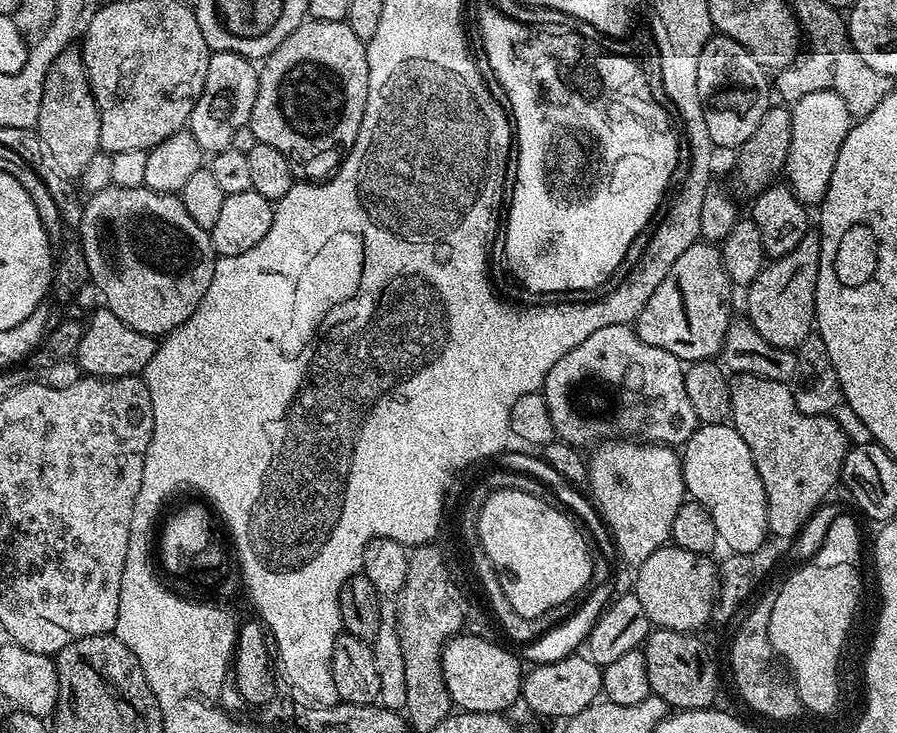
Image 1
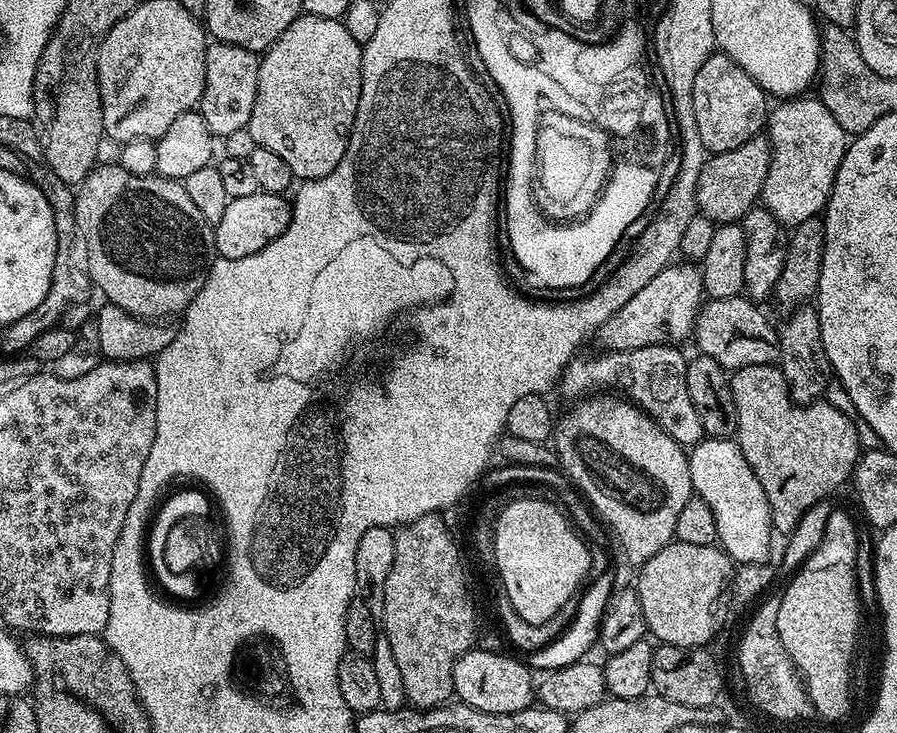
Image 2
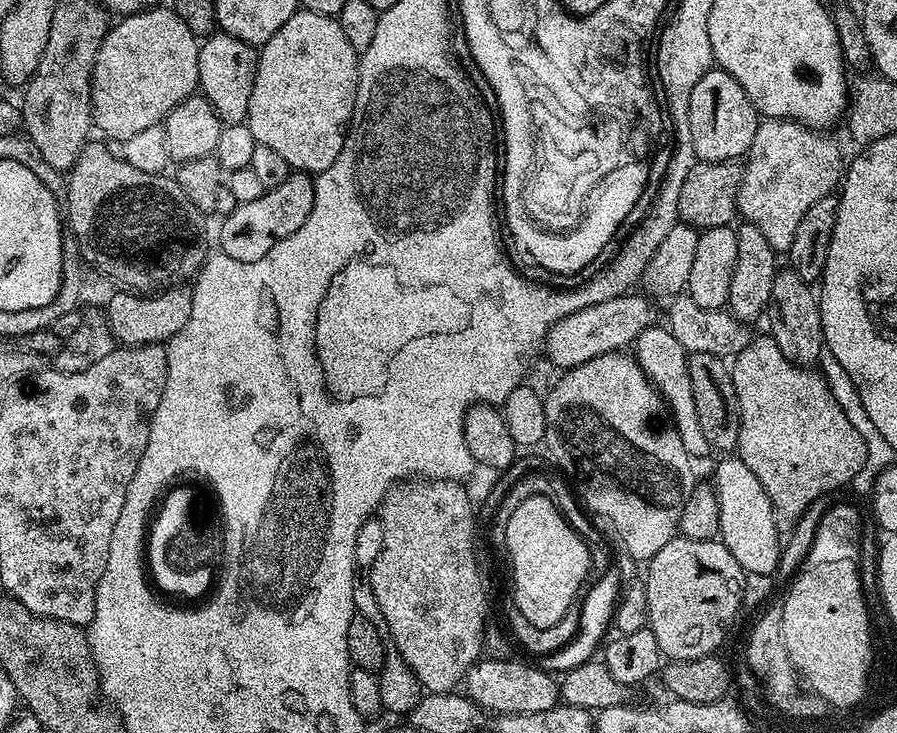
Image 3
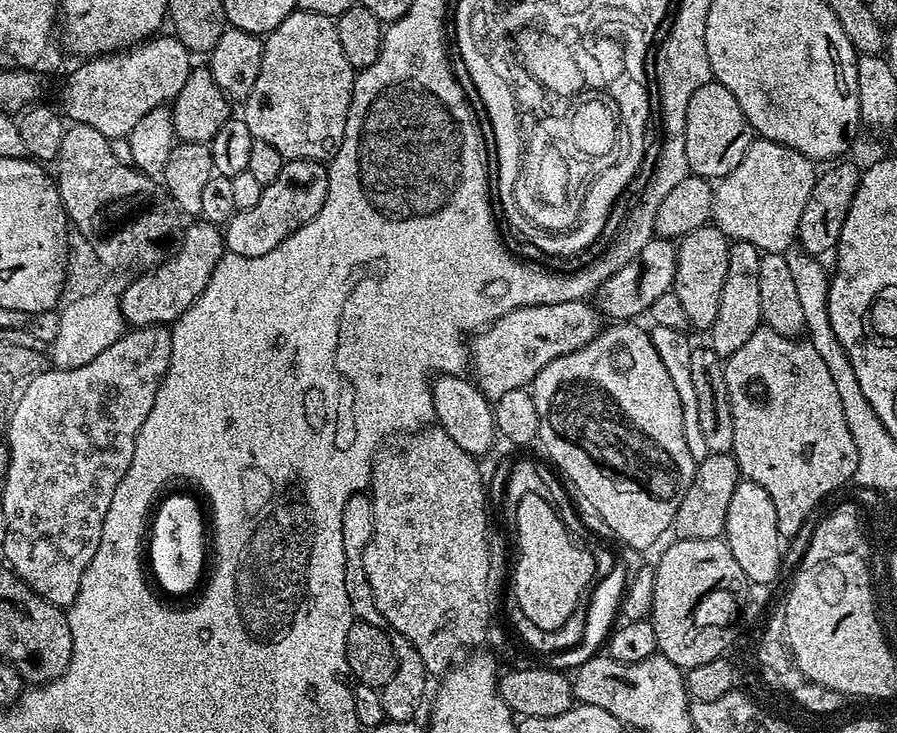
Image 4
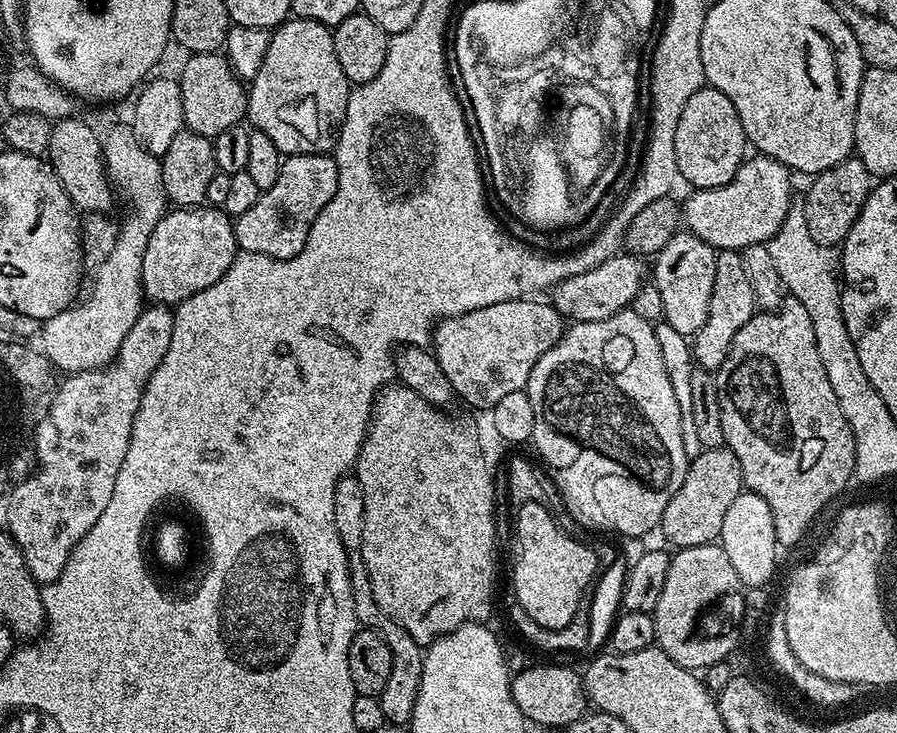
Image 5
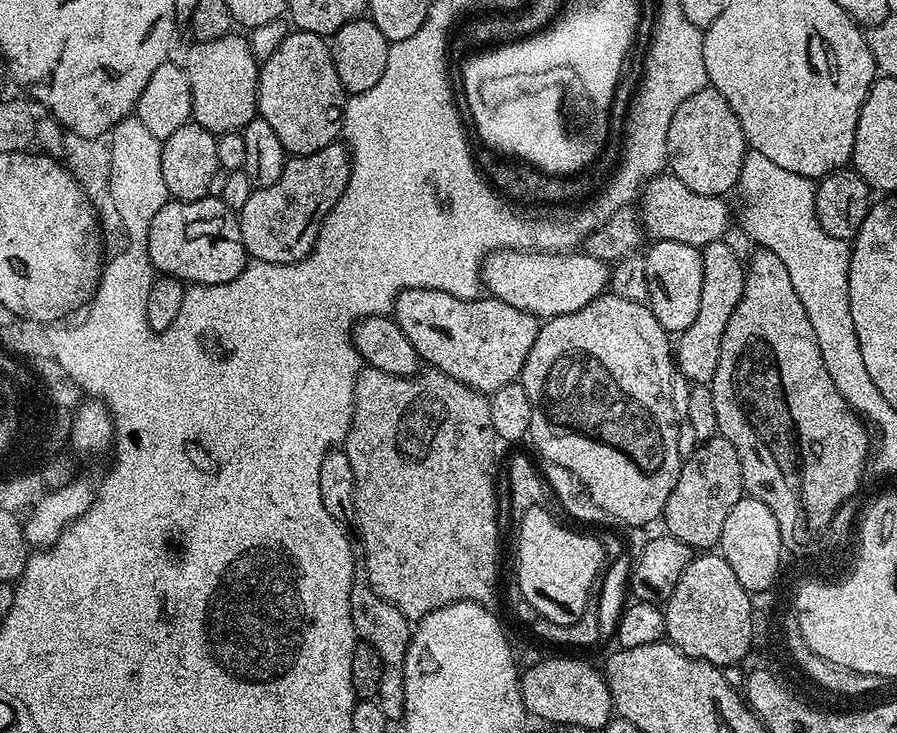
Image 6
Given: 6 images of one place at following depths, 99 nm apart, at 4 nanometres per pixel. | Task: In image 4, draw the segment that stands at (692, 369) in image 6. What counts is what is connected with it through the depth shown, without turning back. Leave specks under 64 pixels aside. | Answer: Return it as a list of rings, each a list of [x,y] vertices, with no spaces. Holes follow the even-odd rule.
[[[733,240],[728,245],[726,283],[722,286],[722,298],[718,302],[718,318],[710,329],[710,347],[722,358],[730,357],[761,327],[762,301],[758,291],[758,262],[762,253],[750,242]]]

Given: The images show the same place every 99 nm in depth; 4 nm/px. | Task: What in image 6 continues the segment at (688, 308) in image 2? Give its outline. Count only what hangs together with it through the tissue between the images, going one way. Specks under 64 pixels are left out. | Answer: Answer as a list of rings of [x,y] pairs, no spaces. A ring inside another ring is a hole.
[[[408,288],[401,292],[396,297],[394,319],[425,365],[485,394],[519,381],[541,326],[537,317],[501,300],[463,300],[433,288]]]

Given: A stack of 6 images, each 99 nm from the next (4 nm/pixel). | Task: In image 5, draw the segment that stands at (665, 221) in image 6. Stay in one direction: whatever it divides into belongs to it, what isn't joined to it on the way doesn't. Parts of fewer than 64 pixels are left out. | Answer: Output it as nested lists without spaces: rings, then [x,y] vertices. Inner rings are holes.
[[[759,154],[745,159],[740,168],[734,174],[726,186],[717,188],[701,188],[693,191],[692,197],[682,204],[682,220],[687,231],[693,232],[698,238],[702,238],[706,243],[717,250],[722,248],[734,248],[743,250],[751,244],[767,244],[772,239],[772,235],[782,226],[788,211],[794,207],[792,200],[792,179],[793,173],[782,162],[778,162],[769,156]]]

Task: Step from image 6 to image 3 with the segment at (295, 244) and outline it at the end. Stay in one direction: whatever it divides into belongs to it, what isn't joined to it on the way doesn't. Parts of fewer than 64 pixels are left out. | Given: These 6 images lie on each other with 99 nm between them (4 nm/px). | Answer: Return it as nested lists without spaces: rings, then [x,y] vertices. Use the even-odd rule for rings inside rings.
[[[293,171],[282,186],[265,190],[262,198],[236,204],[220,228],[219,251],[238,262],[258,262],[262,254],[270,254],[270,250],[274,250],[282,238],[290,238],[290,234],[294,234],[294,230],[298,230],[298,226],[310,218],[310,210],[314,210],[315,189],[316,181],[309,173]]]

